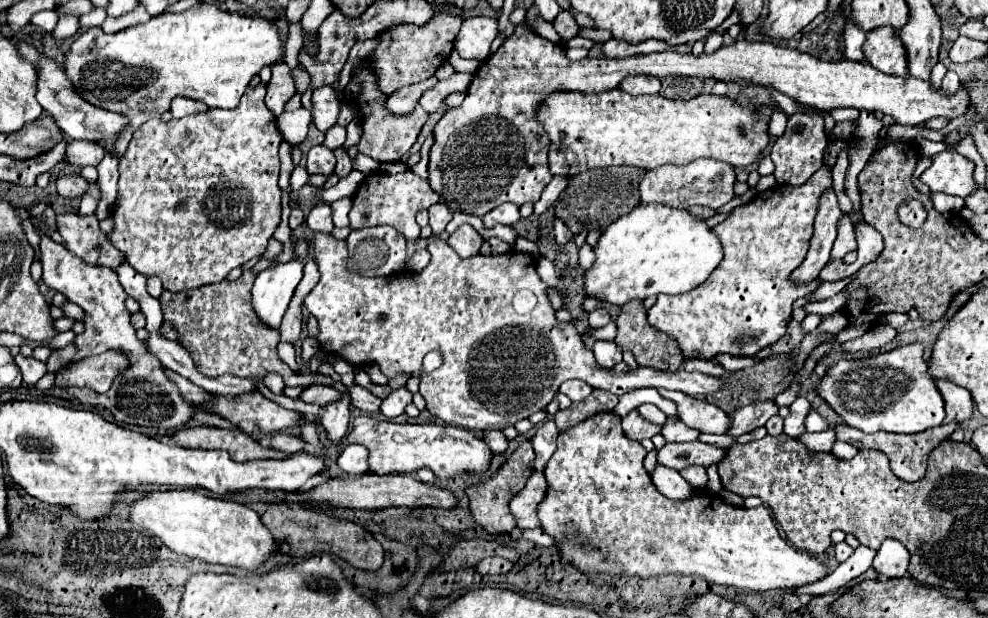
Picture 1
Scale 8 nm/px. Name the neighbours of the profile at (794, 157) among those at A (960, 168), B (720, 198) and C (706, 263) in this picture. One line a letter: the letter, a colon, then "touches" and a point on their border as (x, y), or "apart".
A: apart
B: apart
C: apart

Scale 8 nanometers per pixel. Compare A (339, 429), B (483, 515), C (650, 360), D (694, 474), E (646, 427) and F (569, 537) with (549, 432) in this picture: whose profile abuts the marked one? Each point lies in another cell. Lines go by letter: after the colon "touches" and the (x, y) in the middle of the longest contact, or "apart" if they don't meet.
A: apart
B: touches (534, 454)
C: apart
D: apart
E: apart
F: touches (553, 451)

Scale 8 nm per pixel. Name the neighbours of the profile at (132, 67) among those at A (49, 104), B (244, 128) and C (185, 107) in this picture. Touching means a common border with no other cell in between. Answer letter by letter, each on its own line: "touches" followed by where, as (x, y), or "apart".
A: touches (97, 106)
B: touches (121, 158)
C: touches (189, 98)

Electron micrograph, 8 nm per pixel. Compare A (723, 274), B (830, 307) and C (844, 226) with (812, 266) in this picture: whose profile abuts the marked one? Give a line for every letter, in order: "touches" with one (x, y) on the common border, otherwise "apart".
A: touches (806, 254)
B: apart
C: touches (835, 237)

